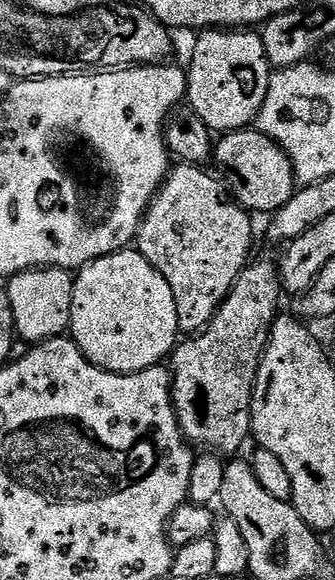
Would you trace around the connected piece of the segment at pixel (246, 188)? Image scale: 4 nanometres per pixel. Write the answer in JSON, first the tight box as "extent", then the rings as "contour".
{"extent":[212,127,296,215],"contour":[[[254,127],[219,136],[212,149],[212,165],[218,168],[217,176],[225,192],[254,215],[277,213],[296,192],[294,168],[288,155],[277,143],[268,139],[268,135],[258,132]]]}

